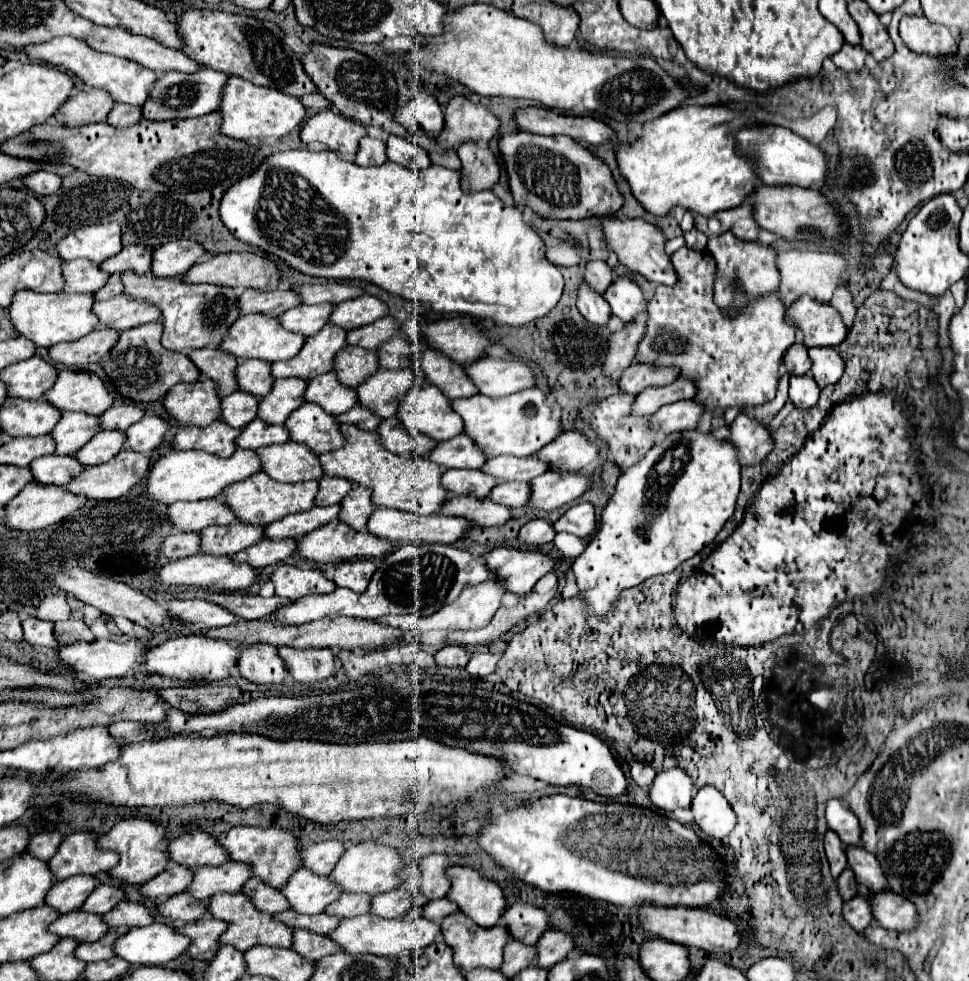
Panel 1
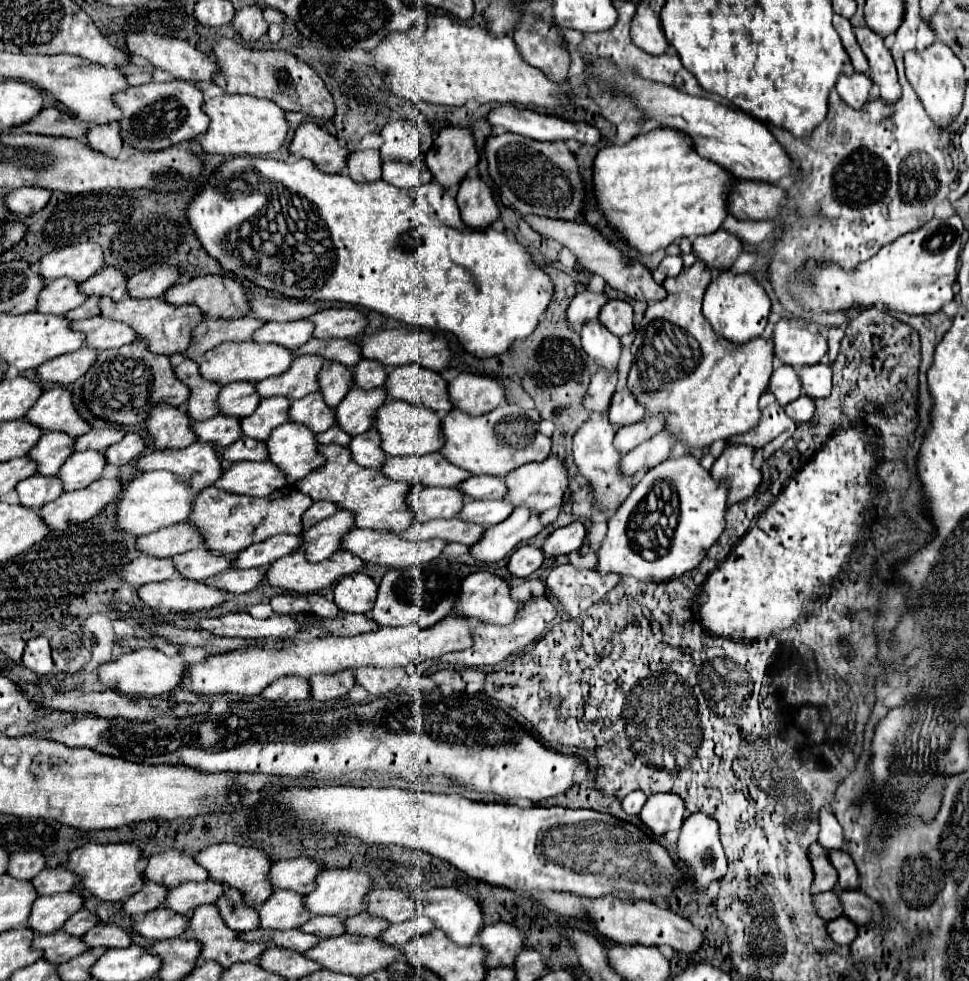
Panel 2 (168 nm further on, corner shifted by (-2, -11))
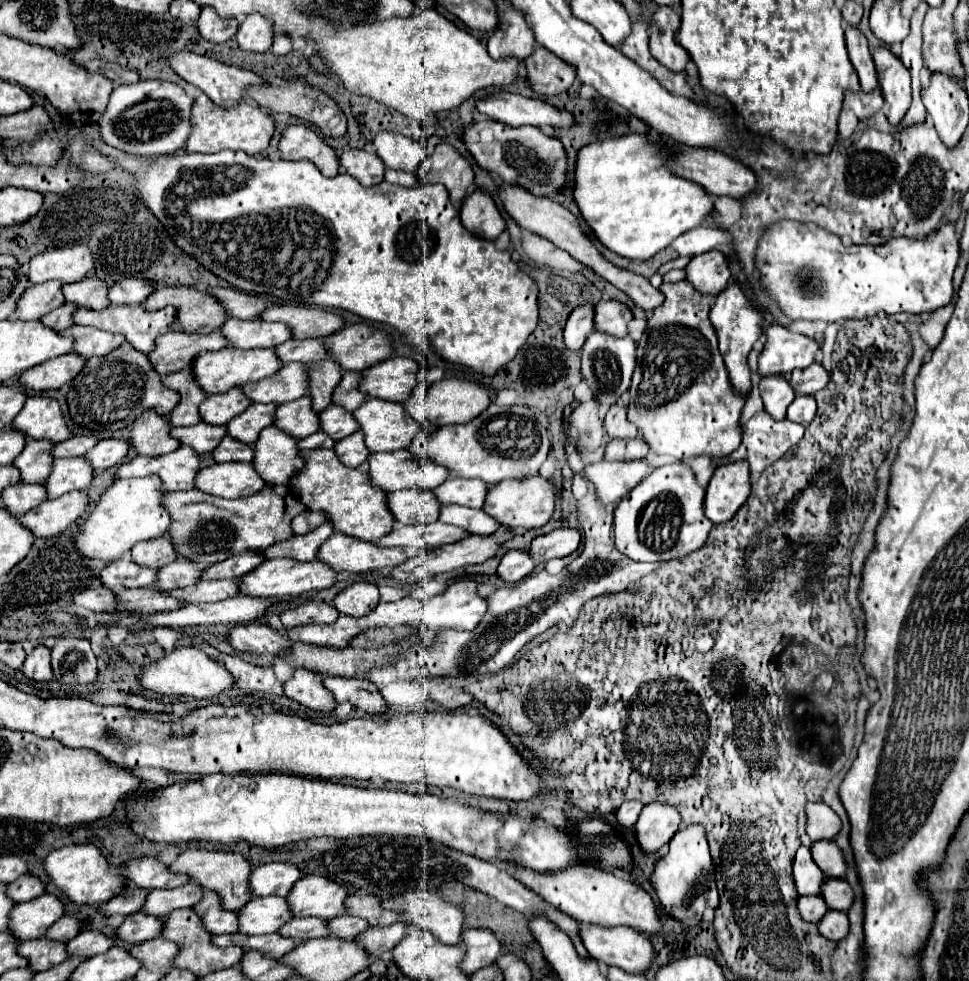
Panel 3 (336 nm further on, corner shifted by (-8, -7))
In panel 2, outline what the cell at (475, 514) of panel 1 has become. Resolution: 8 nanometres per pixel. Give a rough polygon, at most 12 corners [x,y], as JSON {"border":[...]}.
{"border":[[454,519],[416,521],[406,541],[442,539],[474,545],[482,525]]}

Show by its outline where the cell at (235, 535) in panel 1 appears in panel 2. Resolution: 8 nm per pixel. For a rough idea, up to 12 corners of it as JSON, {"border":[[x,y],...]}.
{"border":[[204,547],[172,561],[180,577],[204,581],[228,569],[232,559]]}

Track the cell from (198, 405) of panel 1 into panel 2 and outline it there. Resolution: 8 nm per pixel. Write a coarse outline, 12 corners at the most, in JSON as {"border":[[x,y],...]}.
{"border":[[162,403],[150,411],[146,431],[156,449],[196,443],[182,409]]}

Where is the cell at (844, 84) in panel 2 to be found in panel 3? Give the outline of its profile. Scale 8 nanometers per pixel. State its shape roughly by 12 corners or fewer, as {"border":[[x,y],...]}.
{"border":[[880,89],[846,91],[844,107],[868,119],[884,105]]}

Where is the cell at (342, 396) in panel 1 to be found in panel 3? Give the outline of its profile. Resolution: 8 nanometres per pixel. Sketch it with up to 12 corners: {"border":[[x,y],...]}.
{"border":[[312,397],[276,409],[276,427],[296,439],[320,429]]}

